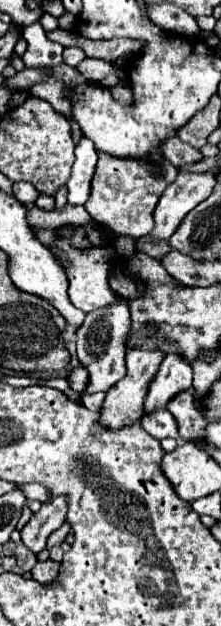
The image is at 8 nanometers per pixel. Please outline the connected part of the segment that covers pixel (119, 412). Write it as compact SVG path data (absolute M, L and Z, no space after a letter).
M127 348L127 376L123 380L119 380L115 384L115 388L111 388L107 392L107 398L103 402L103 418L101 422L107 428L121 428L121 426L129 426L135 424L141 414L143 414L143 400L147 396L147 388L151 384L151 380L155 378L155 372L159 370L159 364L163 362L165 352L159 348L153 350L137 350L137 348Z

